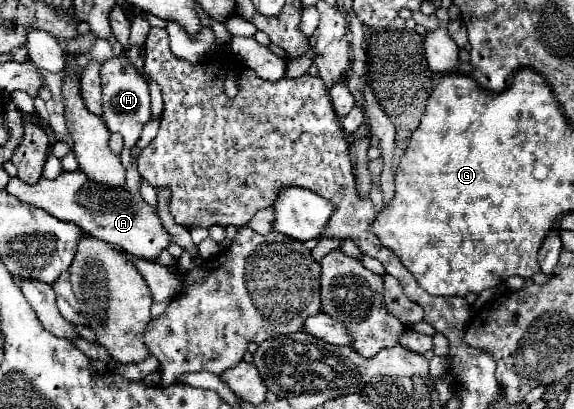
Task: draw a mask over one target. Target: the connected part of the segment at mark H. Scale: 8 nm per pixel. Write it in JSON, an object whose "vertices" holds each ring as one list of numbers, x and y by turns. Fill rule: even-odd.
{"vertices":[[118,56,102,66,100,80,102,80,102,98,104,98,102,120,110,132,120,132,124,136,124,148,130,150,130,146,138,140,142,126,152,118,148,82,136,72,136,68,128,60]]}

